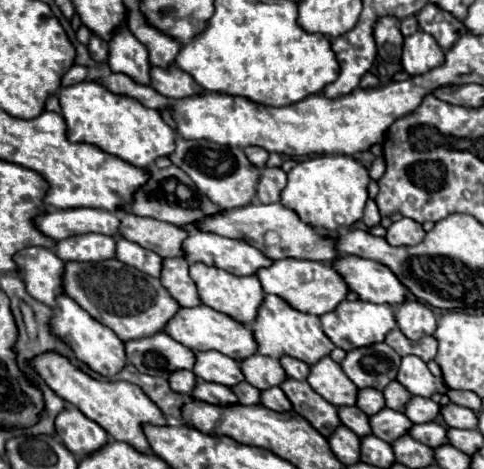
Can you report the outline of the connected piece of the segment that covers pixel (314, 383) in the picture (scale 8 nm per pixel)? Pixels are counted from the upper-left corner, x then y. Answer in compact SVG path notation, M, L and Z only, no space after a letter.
M329 356L321 358L309 368L307 382L333 406L353 406L357 400L357 386L345 378L345 372Z

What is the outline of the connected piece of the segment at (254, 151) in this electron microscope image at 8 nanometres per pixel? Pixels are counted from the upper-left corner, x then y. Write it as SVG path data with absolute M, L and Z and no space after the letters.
M247 146L243 152L249 158L249 162L253 162L253 166L257 166L259 170L265 168L265 162L267 162L267 156L269 156L267 150L263 150L259 146Z

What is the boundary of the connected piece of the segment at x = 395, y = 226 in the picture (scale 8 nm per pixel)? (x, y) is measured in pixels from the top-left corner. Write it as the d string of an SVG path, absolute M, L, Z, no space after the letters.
M401 218L399 222L393 222L387 228L387 242L391 246L415 246L423 240L425 230L419 222L411 220L411 218Z

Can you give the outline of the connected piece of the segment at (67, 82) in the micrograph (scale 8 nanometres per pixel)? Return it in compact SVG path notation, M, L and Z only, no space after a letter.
M71 66L71 70L61 78L61 88L65 86L71 86L71 84L77 84L77 82L83 82L87 78L87 68L85 66Z

